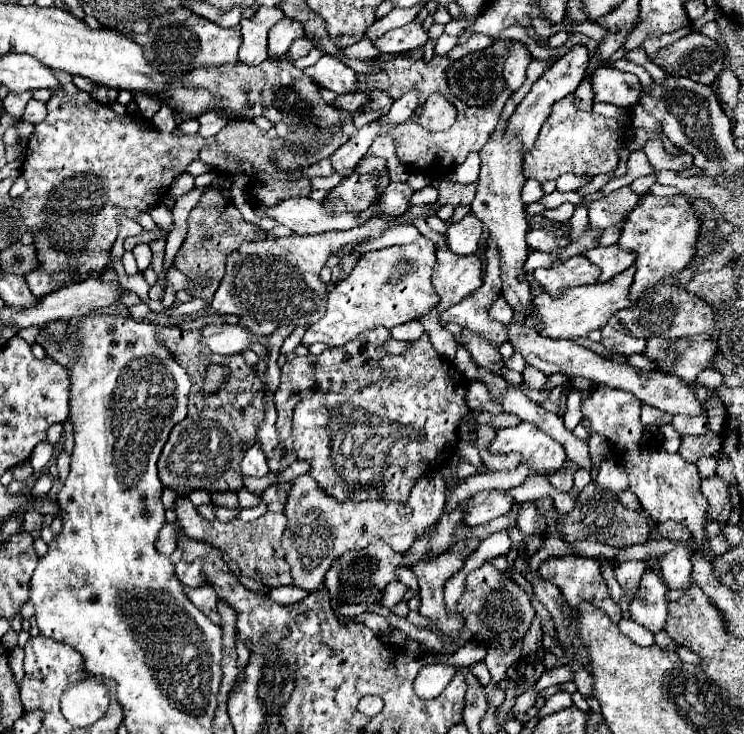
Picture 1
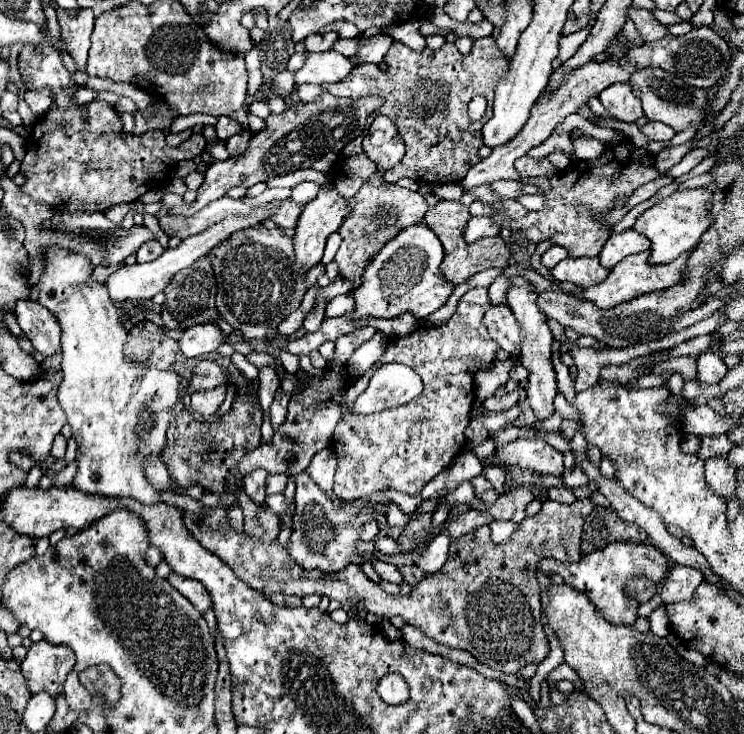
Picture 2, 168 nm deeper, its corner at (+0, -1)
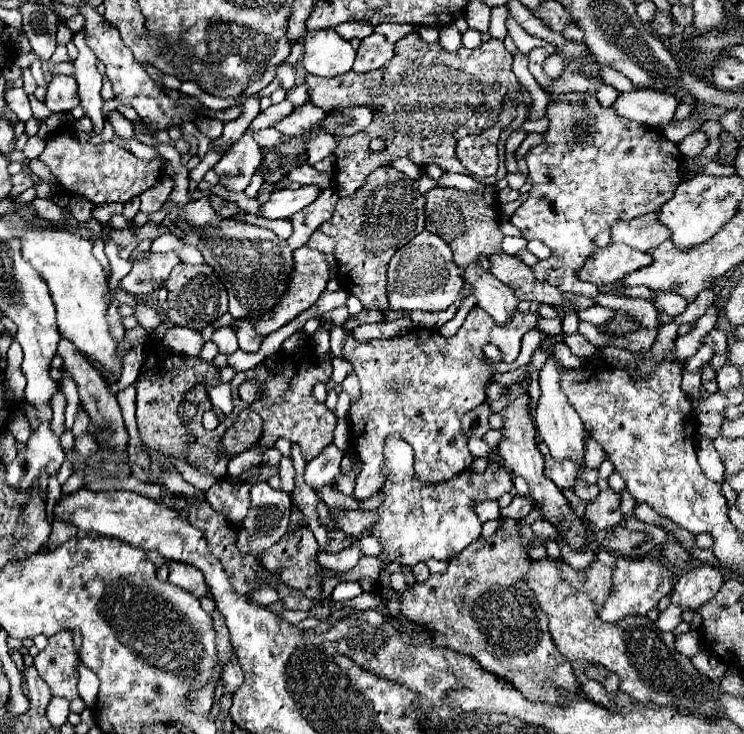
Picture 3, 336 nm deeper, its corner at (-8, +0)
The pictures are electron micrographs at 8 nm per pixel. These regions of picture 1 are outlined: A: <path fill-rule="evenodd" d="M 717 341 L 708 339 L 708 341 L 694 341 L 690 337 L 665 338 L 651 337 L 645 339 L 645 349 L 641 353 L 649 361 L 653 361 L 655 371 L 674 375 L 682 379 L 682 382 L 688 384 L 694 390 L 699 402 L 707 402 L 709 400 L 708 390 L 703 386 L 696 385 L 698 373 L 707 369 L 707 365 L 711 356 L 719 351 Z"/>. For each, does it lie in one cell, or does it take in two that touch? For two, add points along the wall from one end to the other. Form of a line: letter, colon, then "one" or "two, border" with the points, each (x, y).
A: one

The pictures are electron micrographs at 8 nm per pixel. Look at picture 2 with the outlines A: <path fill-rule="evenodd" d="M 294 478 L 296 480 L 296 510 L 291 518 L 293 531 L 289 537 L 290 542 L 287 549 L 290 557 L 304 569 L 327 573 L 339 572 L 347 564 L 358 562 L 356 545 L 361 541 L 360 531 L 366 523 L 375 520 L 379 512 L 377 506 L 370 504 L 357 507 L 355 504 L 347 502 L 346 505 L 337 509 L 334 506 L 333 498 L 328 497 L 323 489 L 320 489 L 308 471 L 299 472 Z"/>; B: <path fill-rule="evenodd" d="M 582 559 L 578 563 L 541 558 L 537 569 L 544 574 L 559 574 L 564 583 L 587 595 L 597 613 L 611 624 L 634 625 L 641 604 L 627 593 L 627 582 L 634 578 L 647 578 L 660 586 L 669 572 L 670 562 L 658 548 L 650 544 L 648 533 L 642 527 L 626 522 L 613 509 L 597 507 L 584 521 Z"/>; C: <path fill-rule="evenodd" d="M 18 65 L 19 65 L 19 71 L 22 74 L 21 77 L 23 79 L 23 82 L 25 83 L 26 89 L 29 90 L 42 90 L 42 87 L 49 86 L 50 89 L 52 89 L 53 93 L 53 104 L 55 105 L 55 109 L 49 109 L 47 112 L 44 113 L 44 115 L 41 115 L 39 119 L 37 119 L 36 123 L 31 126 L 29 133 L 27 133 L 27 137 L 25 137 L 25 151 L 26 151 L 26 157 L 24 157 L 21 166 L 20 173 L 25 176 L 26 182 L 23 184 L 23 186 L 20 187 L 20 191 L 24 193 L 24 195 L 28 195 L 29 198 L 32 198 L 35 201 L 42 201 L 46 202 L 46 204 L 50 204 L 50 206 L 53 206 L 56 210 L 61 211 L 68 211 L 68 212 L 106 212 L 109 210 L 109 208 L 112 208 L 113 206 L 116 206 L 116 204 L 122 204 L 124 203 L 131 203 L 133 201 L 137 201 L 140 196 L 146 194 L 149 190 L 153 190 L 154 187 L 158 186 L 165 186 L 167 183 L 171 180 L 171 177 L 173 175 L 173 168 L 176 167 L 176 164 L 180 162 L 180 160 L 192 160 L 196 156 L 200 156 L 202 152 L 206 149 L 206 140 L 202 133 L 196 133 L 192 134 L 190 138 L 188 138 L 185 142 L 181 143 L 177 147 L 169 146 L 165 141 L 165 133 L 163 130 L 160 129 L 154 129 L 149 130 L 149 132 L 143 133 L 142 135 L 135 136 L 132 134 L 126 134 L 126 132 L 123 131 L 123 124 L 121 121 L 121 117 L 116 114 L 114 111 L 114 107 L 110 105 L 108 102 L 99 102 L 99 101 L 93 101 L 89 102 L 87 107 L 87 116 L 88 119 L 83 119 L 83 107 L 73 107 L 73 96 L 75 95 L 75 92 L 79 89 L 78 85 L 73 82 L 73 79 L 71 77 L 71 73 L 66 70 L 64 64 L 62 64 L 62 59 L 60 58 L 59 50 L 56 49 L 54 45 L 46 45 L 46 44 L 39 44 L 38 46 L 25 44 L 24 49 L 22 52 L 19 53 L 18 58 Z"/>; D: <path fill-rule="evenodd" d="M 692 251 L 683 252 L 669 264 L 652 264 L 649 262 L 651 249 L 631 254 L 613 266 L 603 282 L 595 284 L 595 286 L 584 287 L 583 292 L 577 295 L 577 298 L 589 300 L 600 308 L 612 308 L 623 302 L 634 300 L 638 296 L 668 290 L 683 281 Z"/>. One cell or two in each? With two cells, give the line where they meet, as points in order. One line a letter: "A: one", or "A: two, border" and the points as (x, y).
A: one
B: two, border (649, 542), (611, 541), (583, 555)
C: one
D: one

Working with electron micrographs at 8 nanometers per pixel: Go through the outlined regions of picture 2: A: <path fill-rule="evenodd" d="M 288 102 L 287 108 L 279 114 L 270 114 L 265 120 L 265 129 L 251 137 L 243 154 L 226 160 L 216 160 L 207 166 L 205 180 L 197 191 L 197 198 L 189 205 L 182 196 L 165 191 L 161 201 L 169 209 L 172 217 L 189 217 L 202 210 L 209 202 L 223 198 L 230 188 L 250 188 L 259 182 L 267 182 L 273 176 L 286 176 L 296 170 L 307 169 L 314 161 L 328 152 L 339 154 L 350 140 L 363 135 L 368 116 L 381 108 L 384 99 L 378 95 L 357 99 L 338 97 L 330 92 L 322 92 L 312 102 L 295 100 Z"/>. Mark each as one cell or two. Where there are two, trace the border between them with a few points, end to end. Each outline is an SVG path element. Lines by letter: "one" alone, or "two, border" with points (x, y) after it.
A: one

